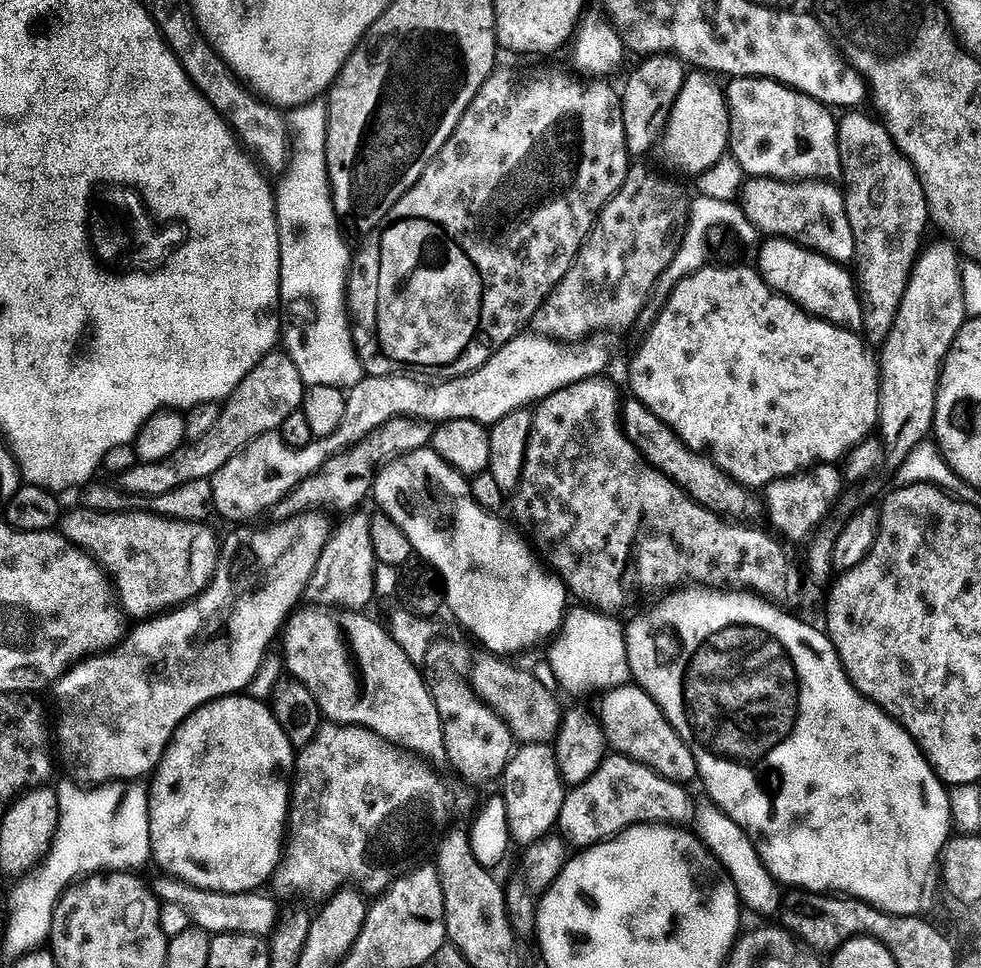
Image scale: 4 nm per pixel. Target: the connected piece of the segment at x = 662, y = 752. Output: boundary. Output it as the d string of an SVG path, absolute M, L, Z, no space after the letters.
M625 686L614 688L603 693L598 711L598 719L604 725L604 734L613 753L629 756L652 768L659 776L667 780L675 780L677 784L687 785L688 780L696 780L696 759L694 754L682 742L682 738L670 726L664 716L664 711L650 698L650 694L639 686Z

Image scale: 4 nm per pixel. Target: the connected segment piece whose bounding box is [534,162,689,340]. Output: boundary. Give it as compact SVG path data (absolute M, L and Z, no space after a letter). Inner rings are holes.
M644 162L633 163L628 169L622 190L618 190L618 194L614 194L612 201L600 212L588 241L576 255L574 266L552 292L552 297L540 308L534 321L535 331L544 337L580 340L589 337L592 330L604 334L600 332L606 331L611 325L616 328L630 327L639 318L644 303L649 303L653 286L679 251L688 212L689 201L684 200L683 190L674 181L651 172Z

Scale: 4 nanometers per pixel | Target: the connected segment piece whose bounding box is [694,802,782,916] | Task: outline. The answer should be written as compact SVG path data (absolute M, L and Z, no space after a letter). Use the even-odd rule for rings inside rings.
M703 802L697 805L694 832L701 844L716 857L716 861L722 865L728 877L732 879L732 885L740 896L740 903L745 909L757 912L760 916L772 916L780 908L781 885L766 870L754 842L746 834L738 822L734 822L721 808L711 802Z

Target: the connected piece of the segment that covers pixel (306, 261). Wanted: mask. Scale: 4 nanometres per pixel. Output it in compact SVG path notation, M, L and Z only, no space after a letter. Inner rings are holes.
M313 100L297 107L291 113L290 126L293 135L298 136L297 144L282 188L276 192L282 344L297 366L305 387L334 386L350 390L362 381L366 369L354 346L352 324L346 309L347 273L352 252L340 232L340 217L332 202L327 103Z

